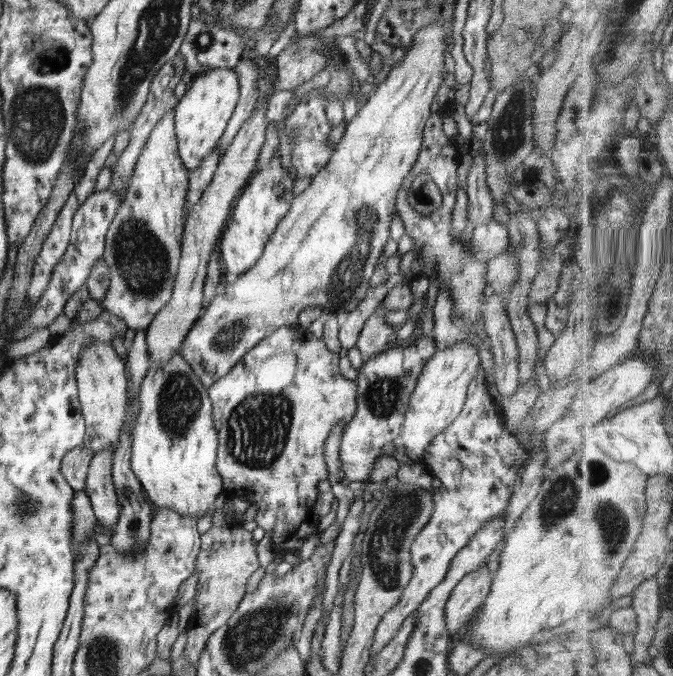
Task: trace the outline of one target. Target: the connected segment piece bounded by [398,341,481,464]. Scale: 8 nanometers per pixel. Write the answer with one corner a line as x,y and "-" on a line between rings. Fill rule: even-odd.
457,342
453,346
436,351
424,364
416,387
408,399
409,408
398,440
398,443
406,448
406,454
411,460
421,464
428,444
460,414
468,394
468,385
481,365
479,351
477,343

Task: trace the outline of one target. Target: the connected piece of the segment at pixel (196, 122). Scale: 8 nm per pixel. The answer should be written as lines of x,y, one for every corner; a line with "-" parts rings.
214,68
204,73
197,74
190,88
186,90
182,99
180,99
178,104
174,107
174,123
176,123
178,152
182,158
182,162
184,162
184,168
188,170
188,175
202,164
204,158
214,150
214,146
221,140
221,136
226,130
228,121
236,108
239,96
240,86
236,71
232,68

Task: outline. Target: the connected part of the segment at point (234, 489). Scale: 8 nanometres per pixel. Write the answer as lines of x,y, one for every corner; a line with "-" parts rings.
297,324
280,327
251,348
229,374
207,388
219,438
216,469
222,476
224,491
256,506
253,520
264,532
270,532
276,555
302,548
320,524
314,511
318,482
328,478
324,444
339,421
343,421
344,430
356,413
357,382
341,375
340,358
308,328
300,330

